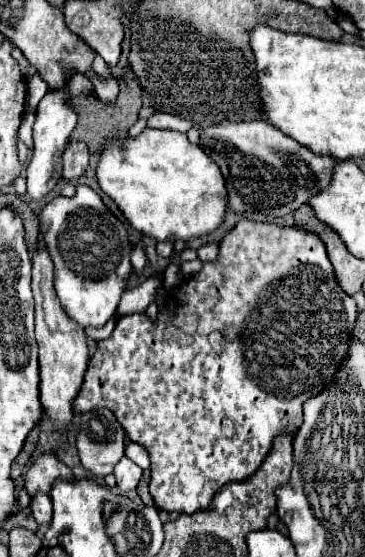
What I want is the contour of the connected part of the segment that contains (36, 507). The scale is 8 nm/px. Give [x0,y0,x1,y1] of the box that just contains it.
[31,492,53,526]

